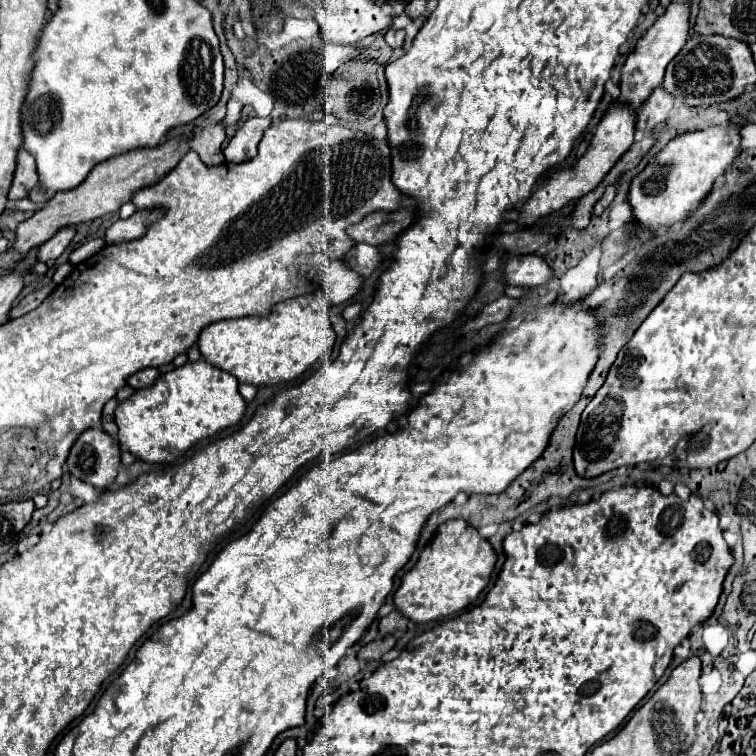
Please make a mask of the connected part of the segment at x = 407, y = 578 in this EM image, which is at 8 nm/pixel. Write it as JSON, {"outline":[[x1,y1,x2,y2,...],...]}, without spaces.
{"outline":[[461,519,439,525,435,539,421,551,419,561,403,575,399,589,393,595,395,609,413,623,429,623,451,617,469,607,487,587,495,567,495,551,477,529]]}

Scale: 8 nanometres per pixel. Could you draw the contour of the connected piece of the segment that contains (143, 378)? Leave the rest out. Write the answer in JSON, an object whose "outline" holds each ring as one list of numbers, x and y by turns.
{"outline":[[143,369,143,371,137,371,135,375,131,375,127,379,127,385,131,385,133,389,143,389,143,387,149,387,157,379,157,375,159,375,157,369]]}

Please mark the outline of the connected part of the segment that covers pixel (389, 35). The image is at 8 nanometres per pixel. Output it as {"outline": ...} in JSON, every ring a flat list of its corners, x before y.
{"outline":[[389,29,387,33,385,33,385,41,389,43,389,47,393,47,393,49,399,49,401,45,403,45,403,41,405,41,405,31,401,29,401,31,397,31,397,29]]}

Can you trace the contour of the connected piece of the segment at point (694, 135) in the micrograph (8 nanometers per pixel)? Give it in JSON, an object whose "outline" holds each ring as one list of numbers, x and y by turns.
{"outline":[[737,123,711,125,671,139,655,159,631,181,629,203,639,227,657,231,661,225,675,225,685,219,695,201,707,195,717,179,735,163,741,153,741,127]]}

